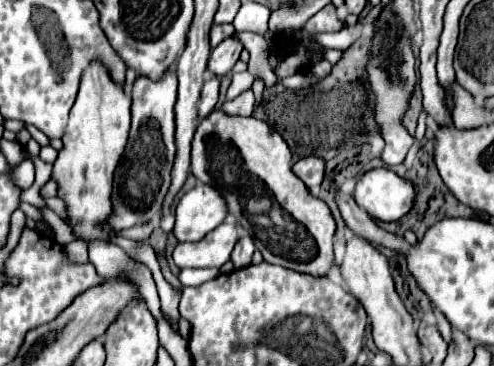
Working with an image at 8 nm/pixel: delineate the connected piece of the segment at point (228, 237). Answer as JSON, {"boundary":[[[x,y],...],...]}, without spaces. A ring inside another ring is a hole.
{"boundary":[[[221,223],[209,235],[195,243],[179,243],[173,251],[173,261],[179,269],[183,267],[221,267],[233,251],[237,241],[237,229],[231,223]]]}

